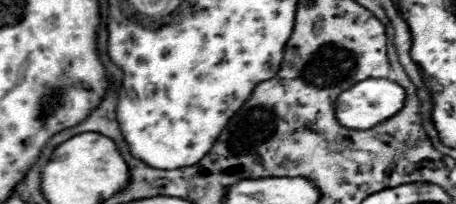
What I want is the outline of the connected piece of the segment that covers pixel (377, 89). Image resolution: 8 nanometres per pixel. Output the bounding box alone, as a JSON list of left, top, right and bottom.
[336,78,404,130]

